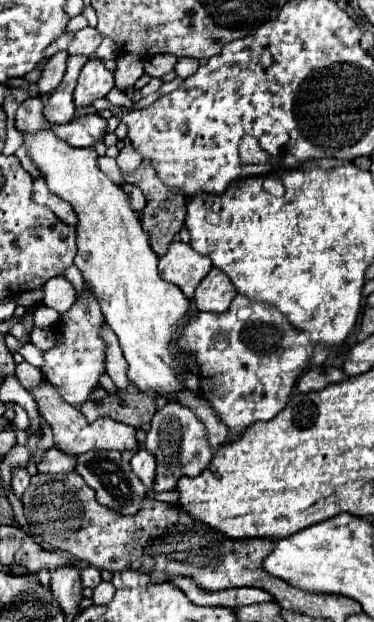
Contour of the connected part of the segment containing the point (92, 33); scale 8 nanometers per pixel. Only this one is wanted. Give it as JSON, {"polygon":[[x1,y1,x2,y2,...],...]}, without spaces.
{"polygon":[[86,27,86,29,74,33,74,37,70,41,70,47,68,47,68,53,70,55,86,55,86,57,90,57,90,55,96,53,100,43,102,43,102,35,96,29]]}

